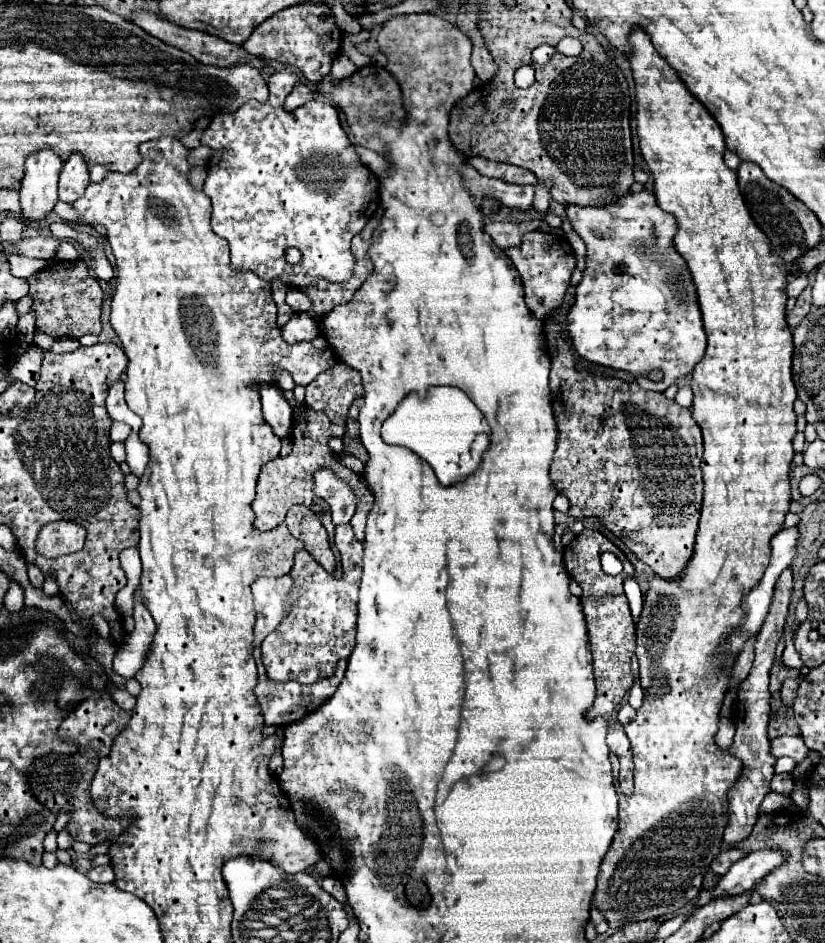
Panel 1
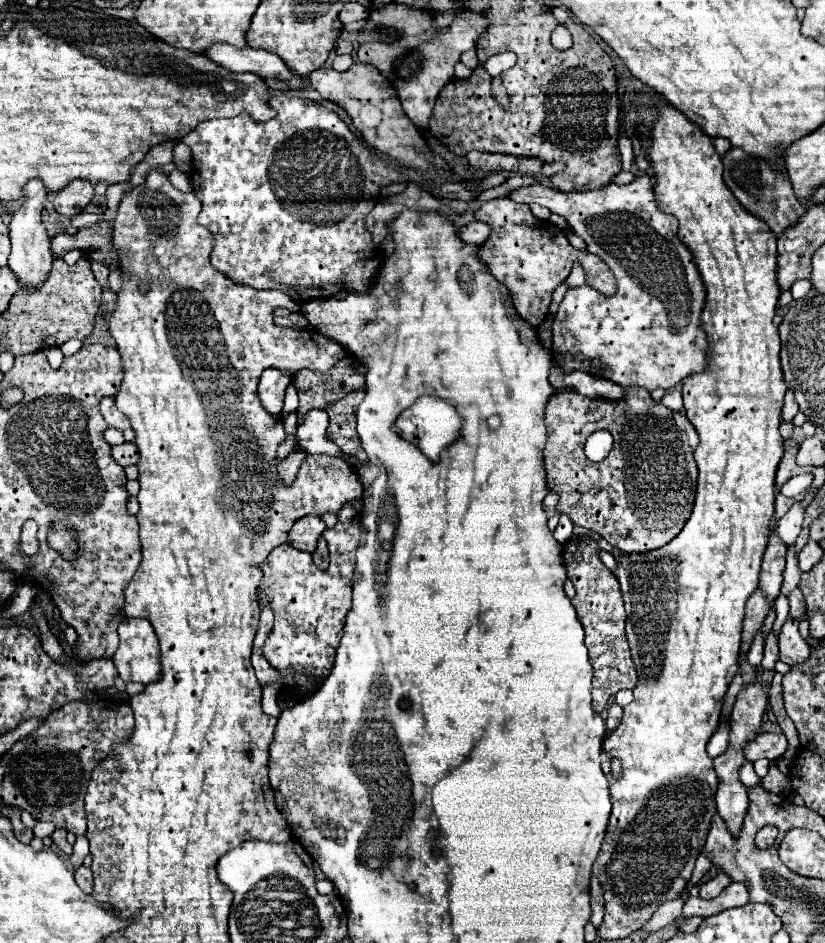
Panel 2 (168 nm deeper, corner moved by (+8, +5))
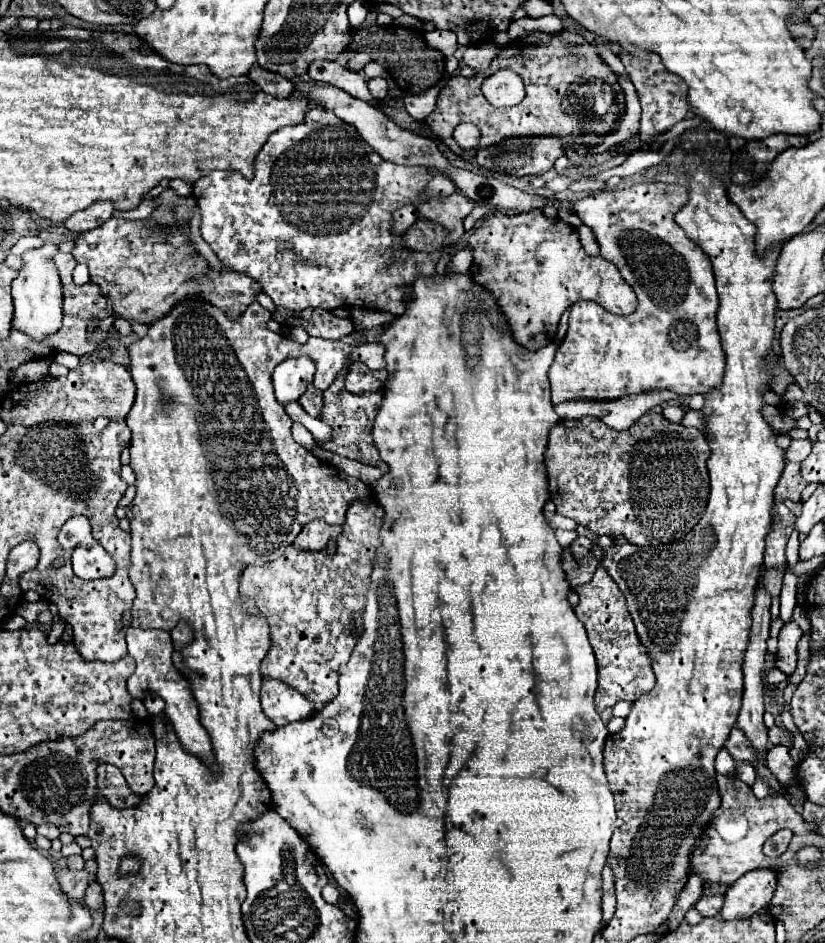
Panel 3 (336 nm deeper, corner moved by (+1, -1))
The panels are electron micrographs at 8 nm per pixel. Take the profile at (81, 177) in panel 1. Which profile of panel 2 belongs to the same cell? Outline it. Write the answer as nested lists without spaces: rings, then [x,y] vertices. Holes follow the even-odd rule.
[[[83,180],[71,182],[65,190],[57,192],[53,198],[53,206],[63,216],[77,216],[91,204],[91,196],[95,194],[93,186]]]

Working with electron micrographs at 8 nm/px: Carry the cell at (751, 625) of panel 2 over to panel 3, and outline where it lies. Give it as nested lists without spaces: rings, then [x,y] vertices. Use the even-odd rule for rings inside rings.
[[[782,568],[782,570],[766,570],[766,574],[764,574],[764,588],[766,588],[766,594],[770,594],[772,598],[778,598],[778,594],[780,594],[784,570],[786,568]]]

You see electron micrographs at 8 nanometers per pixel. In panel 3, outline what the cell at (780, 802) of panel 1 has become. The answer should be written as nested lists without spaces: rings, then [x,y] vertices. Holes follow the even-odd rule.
[[[772,746],[770,754],[766,756],[766,766],[772,776],[780,782],[782,788],[788,788],[796,776],[796,762],[790,758],[786,746]]]

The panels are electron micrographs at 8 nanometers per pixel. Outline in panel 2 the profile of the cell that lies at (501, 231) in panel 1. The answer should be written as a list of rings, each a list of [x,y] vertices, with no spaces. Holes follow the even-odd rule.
[[[471,222],[467,224],[465,228],[461,228],[459,232],[459,238],[465,242],[465,244],[473,244],[473,246],[479,246],[483,244],[483,240],[487,240],[491,228],[487,224],[481,224],[481,222]]]

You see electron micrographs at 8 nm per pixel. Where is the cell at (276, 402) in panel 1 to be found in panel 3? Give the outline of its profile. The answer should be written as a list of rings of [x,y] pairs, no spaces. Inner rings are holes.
[[[290,358],[282,362],[274,374],[274,394],[282,406],[296,402],[314,378],[314,364],[308,358]]]

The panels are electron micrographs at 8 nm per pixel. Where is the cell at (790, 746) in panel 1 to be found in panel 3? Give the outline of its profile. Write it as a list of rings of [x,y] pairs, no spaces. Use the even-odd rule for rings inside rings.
[[[738,726],[732,728],[732,732],[730,732],[730,736],[728,736],[728,740],[726,740],[724,746],[726,746],[726,750],[732,754],[732,758],[734,758],[736,762],[756,764],[756,762],[764,760],[766,754],[768,754],[768,750],[764,750],[764,752],[754,750],[754,746],[750,744],[750,740],[746,738],[746,734],[744,734]]]

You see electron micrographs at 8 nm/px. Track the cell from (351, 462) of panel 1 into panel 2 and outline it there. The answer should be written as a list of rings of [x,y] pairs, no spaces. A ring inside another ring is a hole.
[[[311,410],[299,424],[297,440],[309,454],[329,454],[341,456],[343,452],[335,448],[335,444],[327,438],[327,412],[325,410]]]

